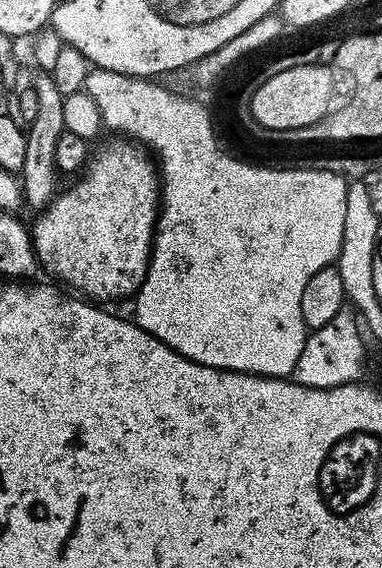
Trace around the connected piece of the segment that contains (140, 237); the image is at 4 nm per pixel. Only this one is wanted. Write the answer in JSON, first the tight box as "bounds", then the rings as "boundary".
{"bounds":[32,135,160,303],"boundary":[[[122,135],[111,138],[111,141],[93,150],[77,178],[79,181],[71,189],[63,188],[35,216],[38,218],[32,224],[34,255],[39,266],[47,269],[52,276],[59,277],[54,279],[63,286],[71,285],[66,287],[98,303],[118,301],[121,297],[130,299],[137,294],[150,266],[150,250],[154,244],[160,208],[160,169],[155,158],[133,139]]]}

